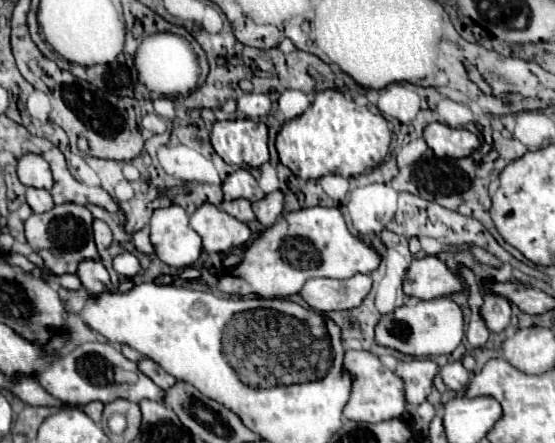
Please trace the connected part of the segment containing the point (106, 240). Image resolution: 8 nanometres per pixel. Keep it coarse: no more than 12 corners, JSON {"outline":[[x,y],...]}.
{"outline":[[99,219],[93,223],[93,237],[99,251],[113,241],[111,229]]}

